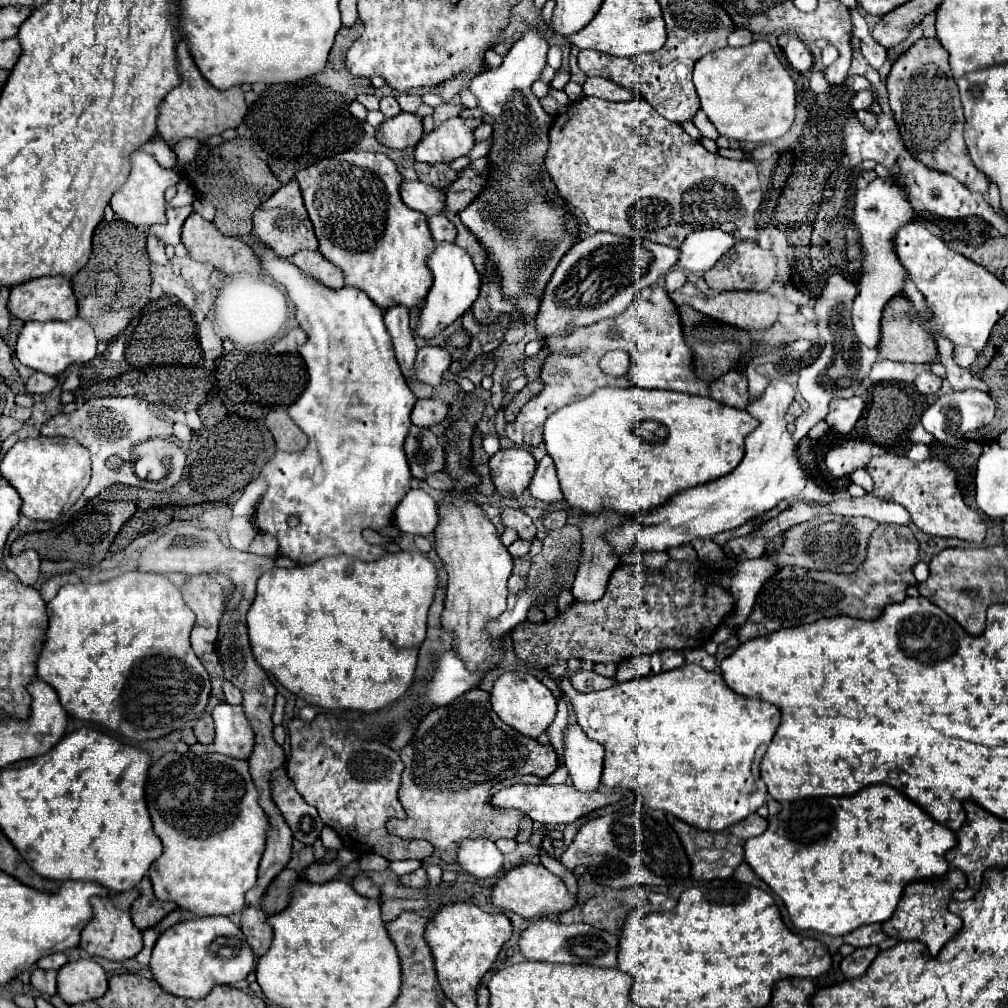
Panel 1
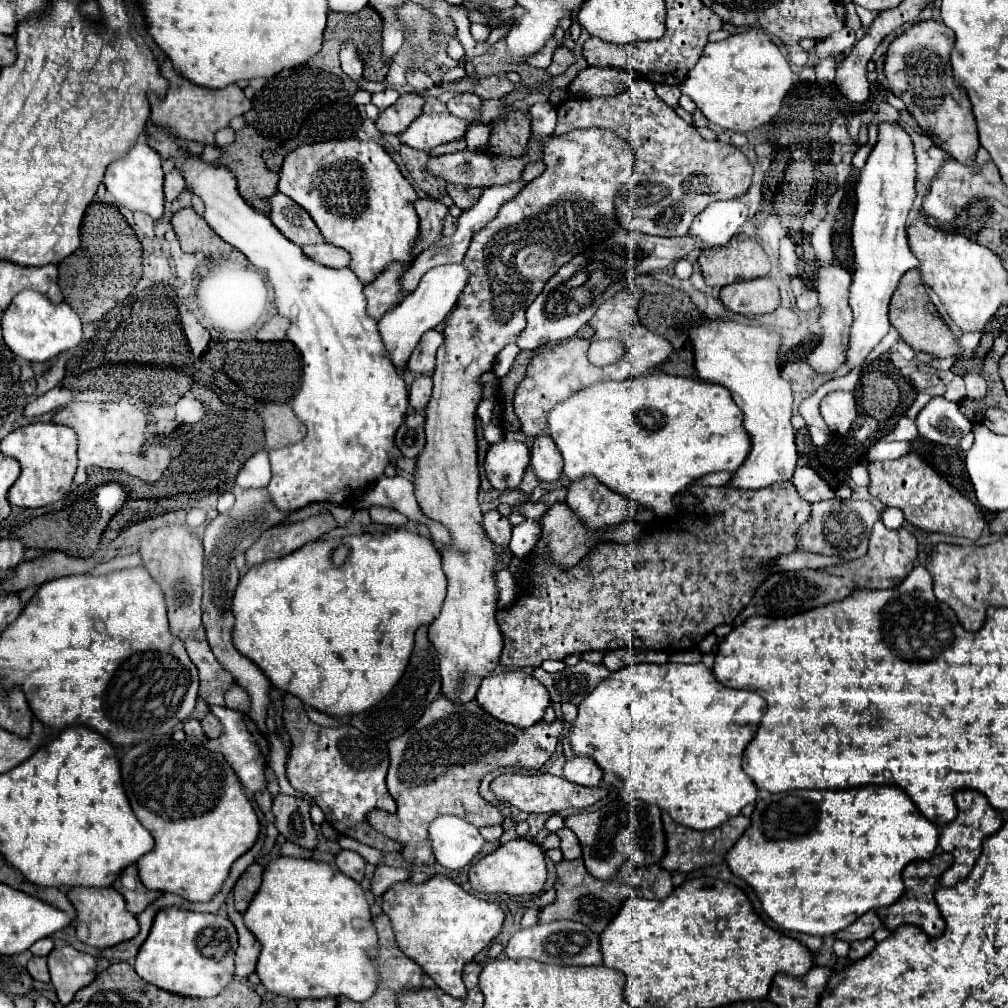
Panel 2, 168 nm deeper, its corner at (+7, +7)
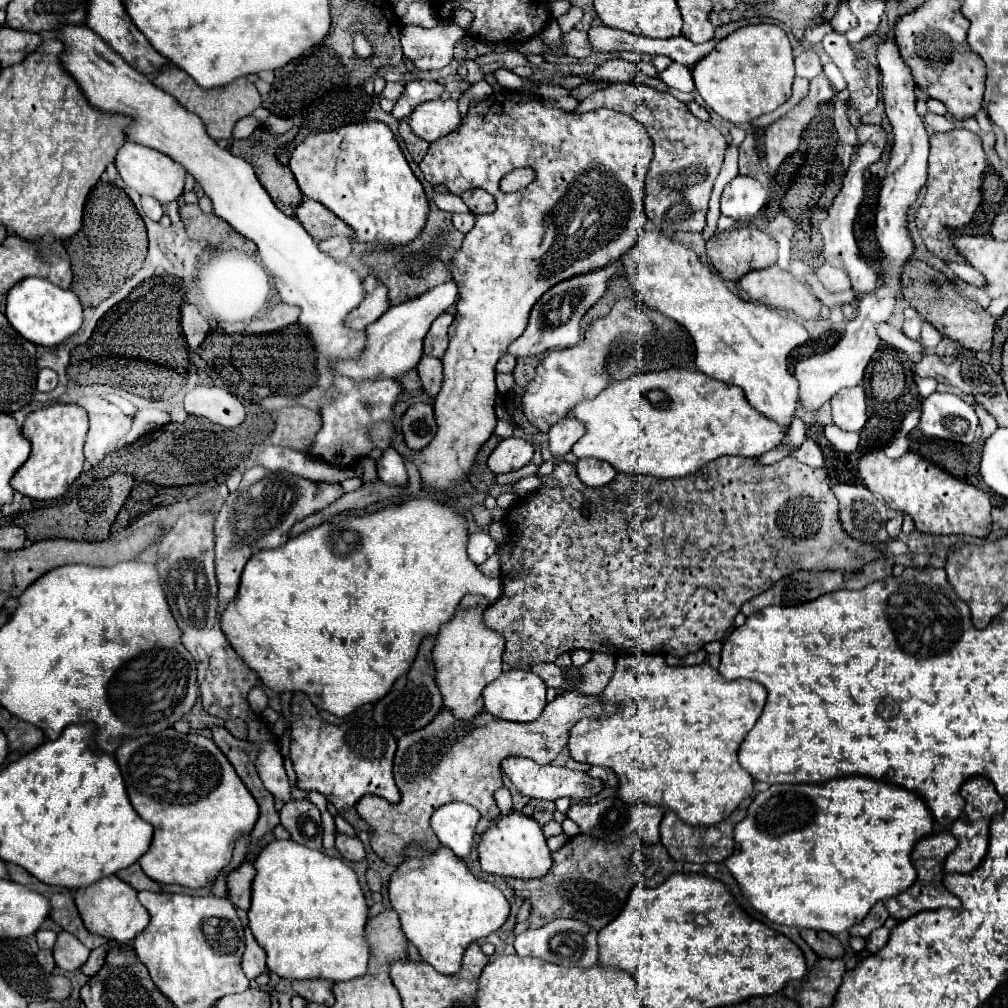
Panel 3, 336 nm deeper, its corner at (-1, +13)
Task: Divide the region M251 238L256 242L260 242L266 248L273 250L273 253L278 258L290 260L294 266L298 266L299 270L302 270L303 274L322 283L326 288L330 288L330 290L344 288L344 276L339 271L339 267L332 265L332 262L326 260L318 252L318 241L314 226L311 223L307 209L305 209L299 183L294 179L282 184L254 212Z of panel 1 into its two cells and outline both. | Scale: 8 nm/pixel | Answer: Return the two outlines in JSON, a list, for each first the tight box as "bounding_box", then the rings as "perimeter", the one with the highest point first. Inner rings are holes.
[{"bounding_box":[252,179,318,259],"perimeter":[[[294,179],[282,184],[263,205],[254,212],[252,217],[252,240],[260,242],[273,250],[278,258],[290,259],[291,255],[301,250],[318,251],[318,241],[313,223],[303,203],[299,183]]]},{"bounding_box":[289,250,344,290],"perimeter":[[[301,250],[291,255],[289,259],[294,266],[298,266],[303,274],[310,276],[317,282],[330,288],[330,290],[341,290],[344,288],[344,276],[339,267],[332,265],[318,251]]]}]

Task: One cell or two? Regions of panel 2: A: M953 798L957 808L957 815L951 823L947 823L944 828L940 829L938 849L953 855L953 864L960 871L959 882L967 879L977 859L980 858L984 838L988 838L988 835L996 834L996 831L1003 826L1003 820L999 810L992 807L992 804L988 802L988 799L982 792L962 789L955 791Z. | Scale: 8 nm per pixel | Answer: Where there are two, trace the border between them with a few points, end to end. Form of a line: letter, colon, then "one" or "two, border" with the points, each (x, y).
A: one

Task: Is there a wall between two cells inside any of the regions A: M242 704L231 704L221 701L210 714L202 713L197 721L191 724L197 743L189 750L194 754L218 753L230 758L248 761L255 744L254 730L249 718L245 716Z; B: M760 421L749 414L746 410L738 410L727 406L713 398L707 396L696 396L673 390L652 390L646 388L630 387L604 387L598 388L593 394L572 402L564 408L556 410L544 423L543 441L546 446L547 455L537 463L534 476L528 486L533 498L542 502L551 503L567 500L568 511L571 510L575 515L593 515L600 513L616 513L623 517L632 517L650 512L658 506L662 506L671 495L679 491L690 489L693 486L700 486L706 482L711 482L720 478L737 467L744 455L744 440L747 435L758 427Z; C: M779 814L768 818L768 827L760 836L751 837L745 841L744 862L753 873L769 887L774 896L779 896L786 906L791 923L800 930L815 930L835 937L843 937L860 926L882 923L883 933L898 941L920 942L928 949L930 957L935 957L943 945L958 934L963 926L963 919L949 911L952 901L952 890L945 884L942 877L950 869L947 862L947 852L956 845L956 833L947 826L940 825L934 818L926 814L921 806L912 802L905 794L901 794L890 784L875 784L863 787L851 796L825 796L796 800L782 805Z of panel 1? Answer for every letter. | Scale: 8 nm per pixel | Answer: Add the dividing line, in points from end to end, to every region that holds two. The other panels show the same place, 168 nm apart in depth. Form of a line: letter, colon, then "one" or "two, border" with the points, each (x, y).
A: two, border (210, 714), (214, 726), (213, 737), (208, 743), (197, 743)
B: two, border (547, 454), (554, 464), (560, 491), (564, 498)
C: two, border (941, 878), (925, 878), (912, 881), (903, 890), (892, 914), (881, 922)

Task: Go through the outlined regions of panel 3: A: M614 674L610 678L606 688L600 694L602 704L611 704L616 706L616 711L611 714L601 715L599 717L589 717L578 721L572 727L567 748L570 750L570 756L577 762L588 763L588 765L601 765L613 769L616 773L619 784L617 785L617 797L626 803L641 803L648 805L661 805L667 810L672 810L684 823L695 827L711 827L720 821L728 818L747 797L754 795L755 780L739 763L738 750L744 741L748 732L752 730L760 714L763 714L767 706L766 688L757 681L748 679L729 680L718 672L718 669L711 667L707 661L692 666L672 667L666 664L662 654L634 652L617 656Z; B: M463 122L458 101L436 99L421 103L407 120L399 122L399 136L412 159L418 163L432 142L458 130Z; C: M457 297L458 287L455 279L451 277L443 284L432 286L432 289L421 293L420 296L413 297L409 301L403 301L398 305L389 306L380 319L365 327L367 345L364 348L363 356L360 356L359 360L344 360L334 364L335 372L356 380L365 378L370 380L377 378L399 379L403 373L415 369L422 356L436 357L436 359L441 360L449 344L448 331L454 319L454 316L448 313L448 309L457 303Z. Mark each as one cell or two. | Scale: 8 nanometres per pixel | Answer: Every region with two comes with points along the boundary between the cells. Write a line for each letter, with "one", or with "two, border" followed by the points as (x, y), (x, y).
A: one
B: two, border (407, 120), (406, 122), (411, 129), (430, 143)
C: two, border (447, 312), (442, 312), (428, 328), (422, 341), (423, 355)

